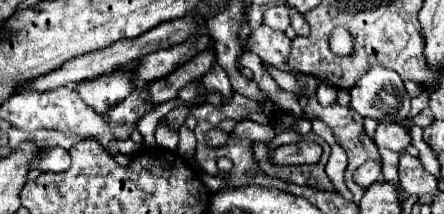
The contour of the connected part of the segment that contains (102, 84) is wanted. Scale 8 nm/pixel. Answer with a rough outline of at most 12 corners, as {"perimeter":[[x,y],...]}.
{"perimeter":[[133,70],[83,80],[75,90],[105,116],[133,90]]}

